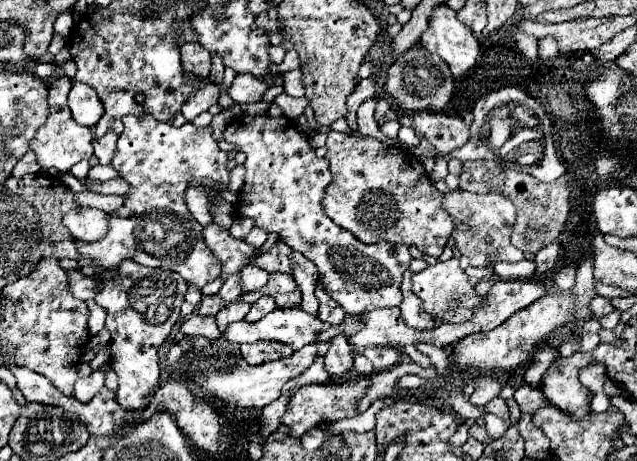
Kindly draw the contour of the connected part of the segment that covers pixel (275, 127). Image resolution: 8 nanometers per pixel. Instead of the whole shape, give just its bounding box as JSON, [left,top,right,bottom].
[222,115,412,313]

